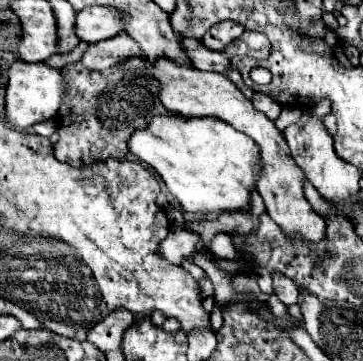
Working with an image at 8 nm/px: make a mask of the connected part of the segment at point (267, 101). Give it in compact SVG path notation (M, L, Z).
M253 93L251 103L253 103L253 107L257 111L265 113L271 121L275 121L279 117L279 113L281 113L281 105L275 99L271 99L269 95L265 95L265 93Z

